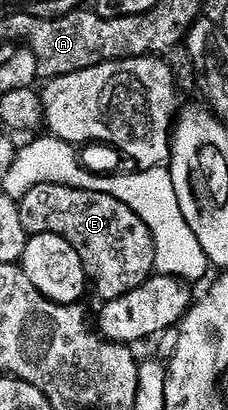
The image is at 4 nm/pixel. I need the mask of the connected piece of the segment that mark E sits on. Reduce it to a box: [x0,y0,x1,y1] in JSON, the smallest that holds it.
[19,184,155,302]

